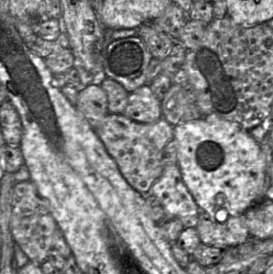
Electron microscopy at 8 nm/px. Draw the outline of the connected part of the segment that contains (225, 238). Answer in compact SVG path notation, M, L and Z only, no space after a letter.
M201 211L194 222L188 224L193 224L197 229L201 243L210 246L237 246L246 242L251 236L244 214L239 216L228 215L227 220L218 222L211 218L209 214Z

